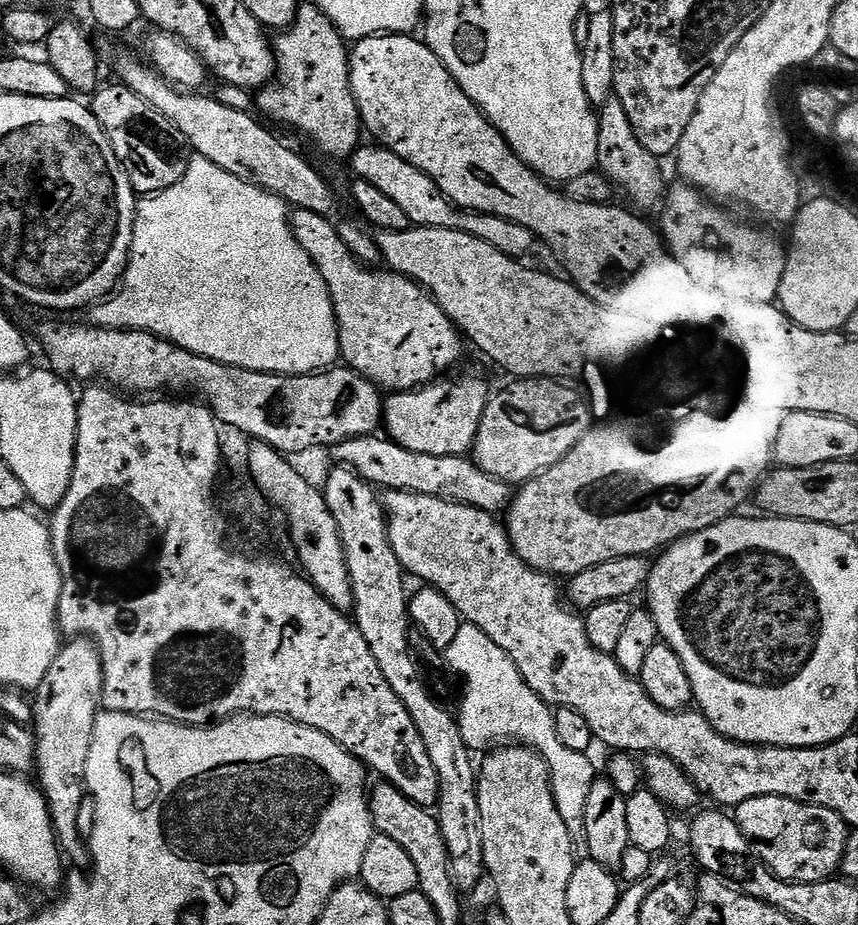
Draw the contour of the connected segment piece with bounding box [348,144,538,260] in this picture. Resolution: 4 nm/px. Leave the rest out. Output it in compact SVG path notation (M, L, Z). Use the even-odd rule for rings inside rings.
M380 144L374 146L361 145L349 157L351 164L359 180L370 182L372 186L393 199L398 206L405 211L409 223L413 227L432 227L438 229L454 229L462 233L468 233L472 237L482 238L488 245L498 248L500 252L512 259L523 259L524 255L531 252L538 238L528 227L515 223L513 220L504 219L498 215L486 215L482 212L469 212L459 209L448 201L440 187L425 174L418 170L406 159L399 158L388 148Z

